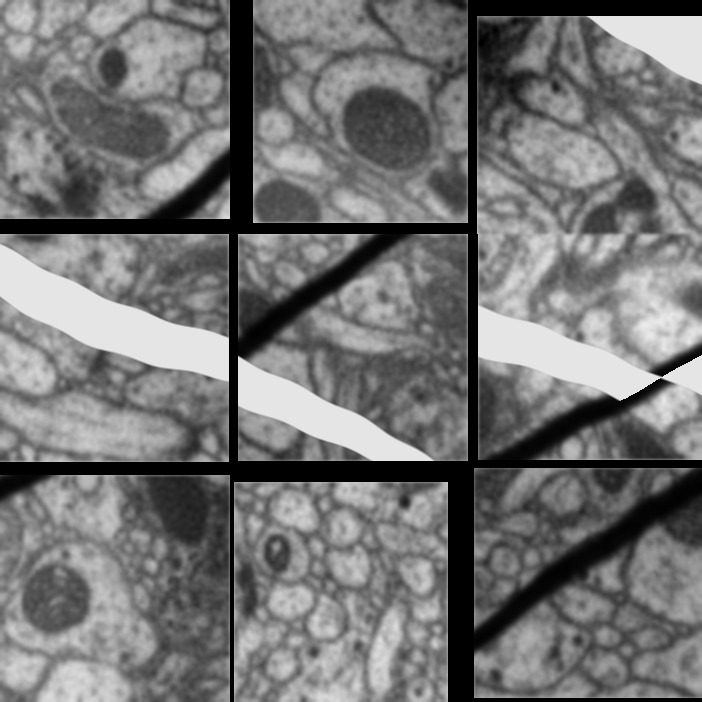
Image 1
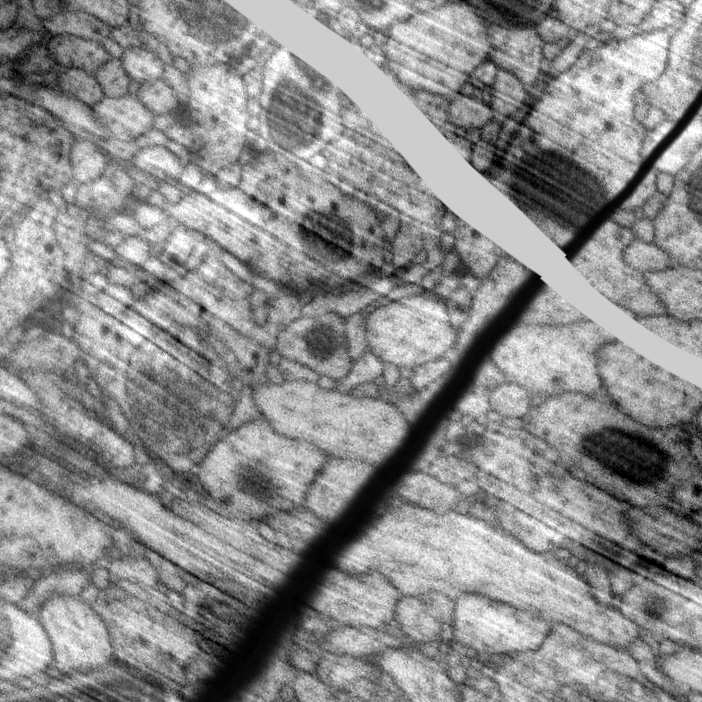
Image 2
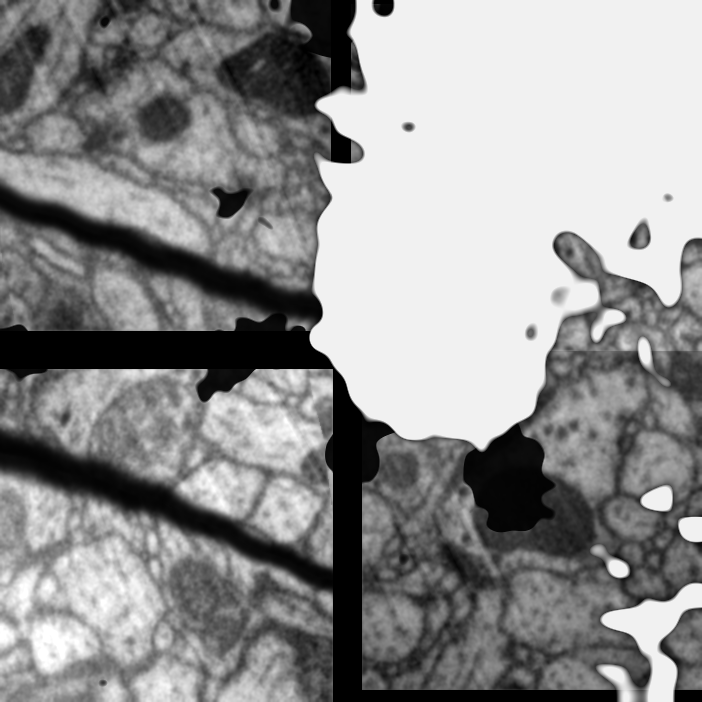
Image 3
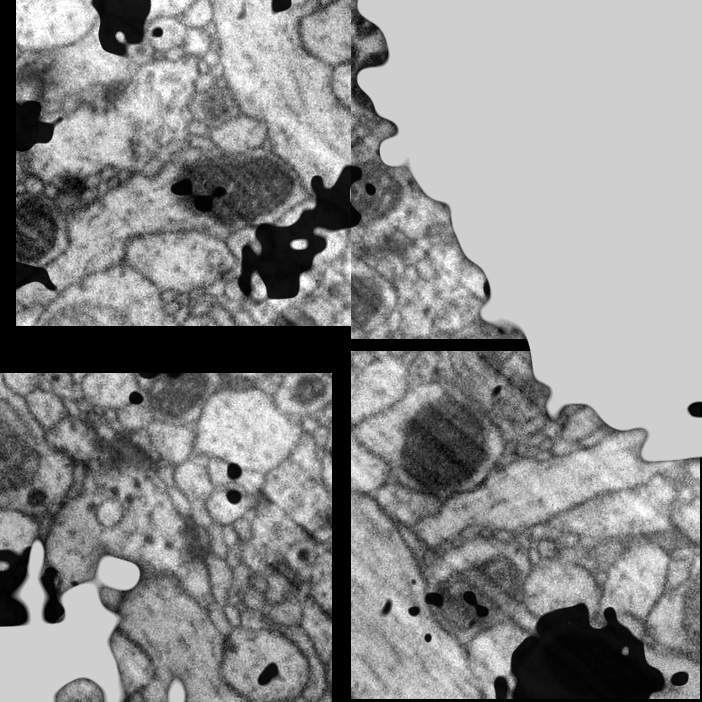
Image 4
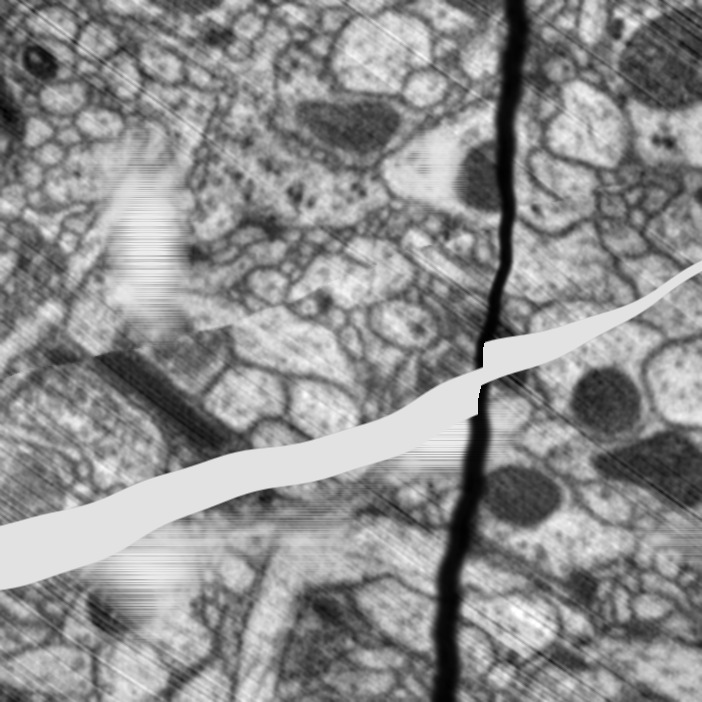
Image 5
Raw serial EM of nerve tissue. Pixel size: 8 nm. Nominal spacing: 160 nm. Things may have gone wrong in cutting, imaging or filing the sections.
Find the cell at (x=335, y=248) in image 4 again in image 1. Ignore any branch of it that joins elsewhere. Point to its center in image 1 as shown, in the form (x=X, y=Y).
(x=544, y=149)

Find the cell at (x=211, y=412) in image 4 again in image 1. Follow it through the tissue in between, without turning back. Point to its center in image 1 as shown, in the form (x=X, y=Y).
(x=149, y=62)

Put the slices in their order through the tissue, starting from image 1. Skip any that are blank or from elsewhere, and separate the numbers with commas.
1, 5, 3, 2, 4

